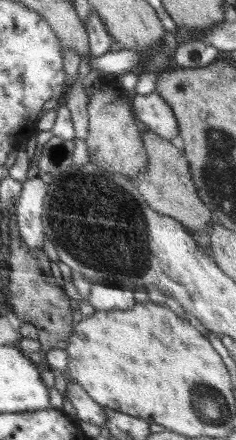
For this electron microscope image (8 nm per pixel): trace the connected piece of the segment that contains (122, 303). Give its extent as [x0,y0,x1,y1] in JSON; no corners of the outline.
[79,283,137,310]

